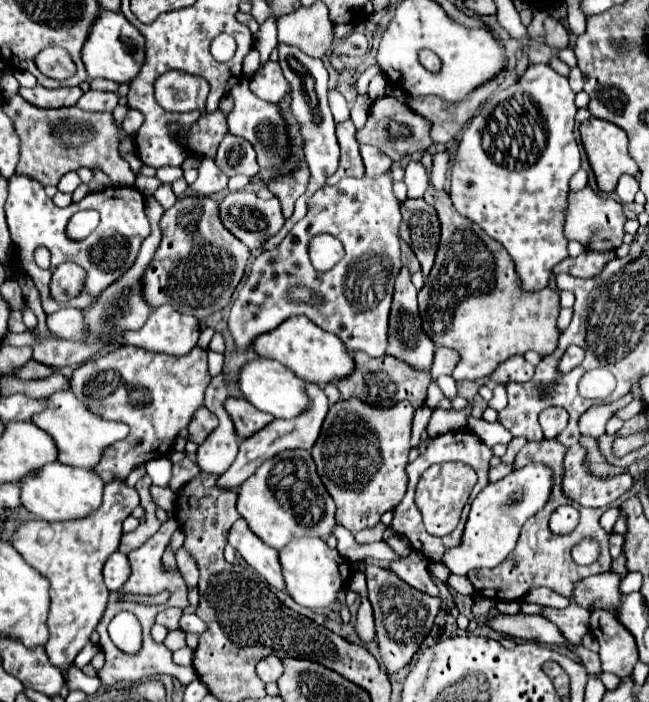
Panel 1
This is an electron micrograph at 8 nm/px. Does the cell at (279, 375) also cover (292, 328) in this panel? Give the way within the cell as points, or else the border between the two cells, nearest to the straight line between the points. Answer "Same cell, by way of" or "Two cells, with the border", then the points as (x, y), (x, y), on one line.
Two cells, with the border (259, 357), (277, 360), (280, 364), (294, 372), (296, 376), (303, 378), (307, 383)

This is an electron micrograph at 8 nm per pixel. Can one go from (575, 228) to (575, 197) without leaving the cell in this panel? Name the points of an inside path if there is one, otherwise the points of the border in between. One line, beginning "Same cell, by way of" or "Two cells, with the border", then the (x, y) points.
Same cell, by way of (576, 213)

